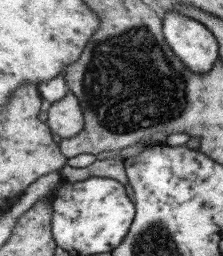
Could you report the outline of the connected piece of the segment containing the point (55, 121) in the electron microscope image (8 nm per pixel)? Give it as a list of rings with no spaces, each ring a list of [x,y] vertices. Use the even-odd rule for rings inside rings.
[[[68,91],[61,99],[50,103],[45,122],[50,131],[60,138],[73,137],[83,125],[77,98]]]

